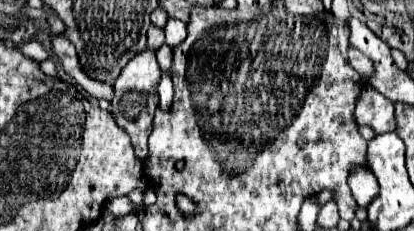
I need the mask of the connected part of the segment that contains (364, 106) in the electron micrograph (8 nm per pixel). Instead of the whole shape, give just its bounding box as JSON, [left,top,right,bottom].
[356,85,396,133]

